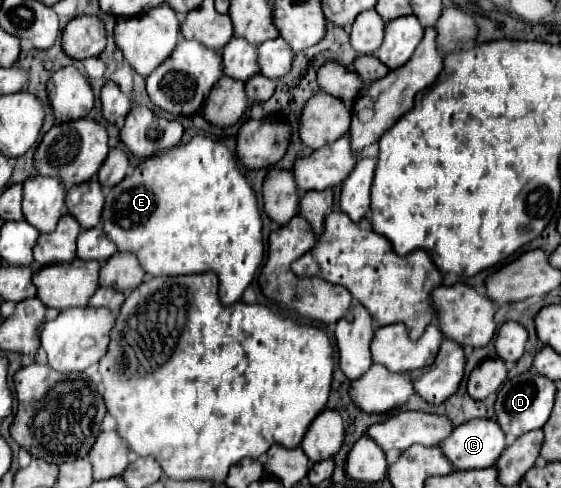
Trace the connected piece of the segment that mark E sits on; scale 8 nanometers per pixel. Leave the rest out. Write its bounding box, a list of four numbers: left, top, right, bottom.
[102,135,264,305]

